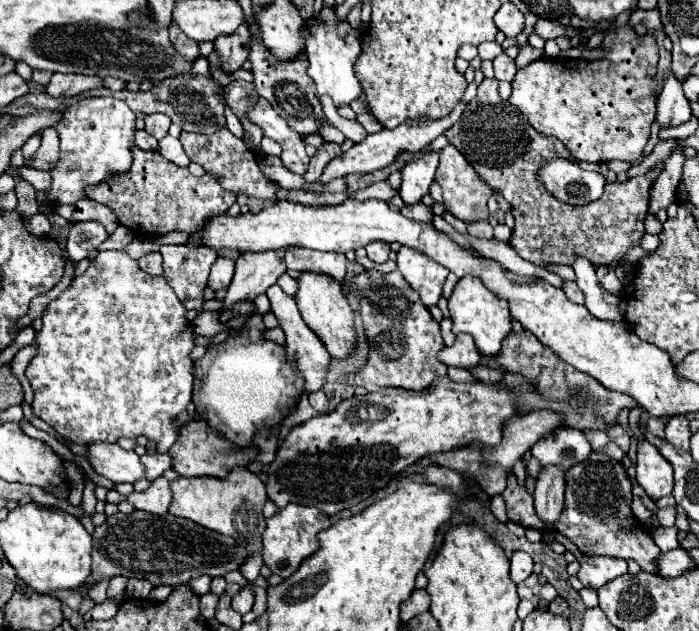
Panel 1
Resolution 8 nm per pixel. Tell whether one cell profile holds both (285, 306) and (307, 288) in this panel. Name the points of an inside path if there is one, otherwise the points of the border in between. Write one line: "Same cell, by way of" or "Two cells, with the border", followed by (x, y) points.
Two cells, with the border (295, 297), (298, 310), (304, 322), (320, 338), (331, 357)

